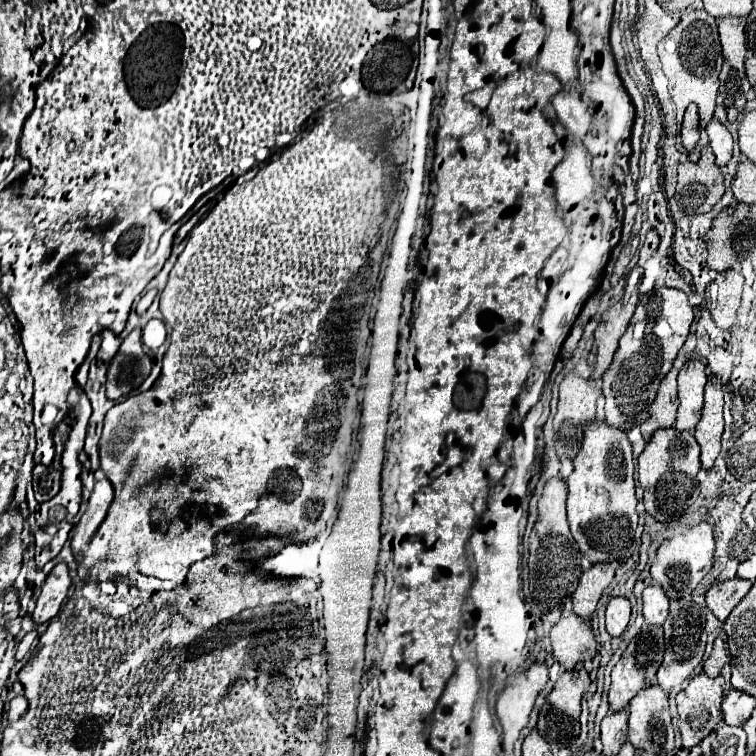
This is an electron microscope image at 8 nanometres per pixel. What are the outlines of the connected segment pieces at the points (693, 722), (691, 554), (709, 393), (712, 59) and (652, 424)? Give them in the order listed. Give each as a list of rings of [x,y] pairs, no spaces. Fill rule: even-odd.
[[[698,674],[690,680],[690,684],[678,692],[678,728],[682,732],[684,748],[698,746],[722,720],[722,704],[724,698],[724,678],[708,678],[706,674]]]
[[[700,522],[692,530],[672,536],[658,548],[656,560],[650,566],[650,574],[654,580],[658,580],[658,584],[662,586],[662,590],[666,592],[666,596],[670,600],[680,600],[680,598],[686,598],[692,594],[692,590],[698,586],[698,582],[710,572],[712,562],[714,562],[712,526],[708,522]]]
[[[710,374],[706,390],[704,390],[702,418],[694,430],[694,438],[702,448],[700,462],[704,470],[710,470],[714,466],[716,456],[720,454],[720,440],[722,440],[722,430],[724,430],[722,406],[724,406],[724,400],[722,400],[720,378]]]
[[[694,10],[694,12],[684,14],[680,24],[658,44],[658,56],[662,62],[662,70],[668,78],[668,88],[670,88],[670,96],[676,104],[678,118],[684,116],[684,110],[690,102],[694,102],[698,106],[700,140],[694,150],[702,152],[702,148],[708,146],[706,126],[714,116],[716,96],[718,96],[718,86],[720,86],[718,74],[722,68],[722,50],[720,50],[720,42],[718,42],[716,20],[710,18],[710,14],[706,14],[704,10]]]
[[[680,356],[674,360],[672,370],[666,374],[666,378],[662,380],[656,400],[650,406],[650,418],[646,424],[640,426],[642,436],[646,442],[650,442],[654,430],[658,428],[672,428],[676,422],[676,410],[678,410],[678,388],[676,388],[676,376],[680,372],[680,368],[684,366],[686,358]]]

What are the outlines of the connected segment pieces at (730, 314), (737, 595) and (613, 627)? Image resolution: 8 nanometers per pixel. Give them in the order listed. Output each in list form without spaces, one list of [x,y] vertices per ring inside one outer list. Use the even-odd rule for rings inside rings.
[[[736,270],[720,272],[706,288],[706,308],[710,310],[718,328],[728,330],[736,322],[736,310],[740,308],[744,276]]]
[[[732,578],[728,582],[716,582],[706,592],[706,606],[720,622],[724,622],[732,612],[732,608],[750,592],[750,588],[752,582],[740,578]]]
[[[612,598],[606,608],[606,630],[610,636],[620,636],[630,620],[630,602],[626,598]]]

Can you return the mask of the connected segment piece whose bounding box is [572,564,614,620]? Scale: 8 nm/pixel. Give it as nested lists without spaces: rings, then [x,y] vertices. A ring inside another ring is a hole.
[[[594,564],[580,576],[580,584],[572,598],[572,612],[590,620],[604,588],[614,580],[614,570],[608,564]]]

